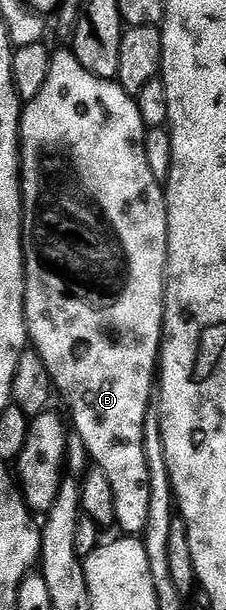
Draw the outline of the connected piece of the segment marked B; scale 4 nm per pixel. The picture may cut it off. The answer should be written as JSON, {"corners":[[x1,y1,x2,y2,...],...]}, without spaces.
{"corners":[[59,50,53,51,52,61,50,62,50,74,46,74,46,82,43,83,42,90,38,90,35,98,23,105,20,113,20,159,22,161,20,192,24,195,24,313,28,319,28,338,31,347,42,358,42,362,46,362,48,373,52,375,53,385,58,389,59,395,60,392,64,395,64,400,68,403,69,410,72,411,70,424,74,429,75,435,85,444,85,450,89,454,91,463,99,471,106,474,106,478,114,490,116,509,118,510,118,528,124,534,140,534,140,531,147,526,148,519,152,516,152,484,148,481,148,456,144,453,144,427,148,424,148,403,151,400,153,403,154,400,154,377,158,372,160,342,164,334,164,301,166,299,166,273,168,271,168,201,161,181,159,184,156,181,155,174,152,173,152,164,148,161,148,148,144,145,144,132,146,133,146,125,140,113,140,107,136,105,135,99,129,96,120,87,119,83,103,80,94,74,90,74,90,70,86,70,82,66,82,62,78,62,78,58,70,50,64,50,64,52,59,52]]}

